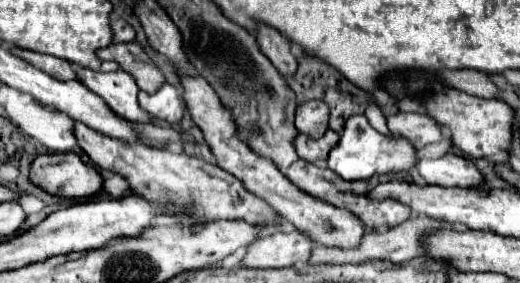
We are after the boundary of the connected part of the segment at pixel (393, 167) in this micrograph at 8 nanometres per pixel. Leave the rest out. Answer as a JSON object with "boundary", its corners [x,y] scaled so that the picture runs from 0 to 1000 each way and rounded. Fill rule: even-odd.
{"boundary":[[[700,403],[673,410],[658,459],[650,516],[635,537],[631,565],[623,572],[627,594],[654,615],[662,636],[708,636],[719,615],[754,615],[754,608],[788,608],[804,572],[796,516],[781,502],[781,488],[742,481],[719,459]]]}

